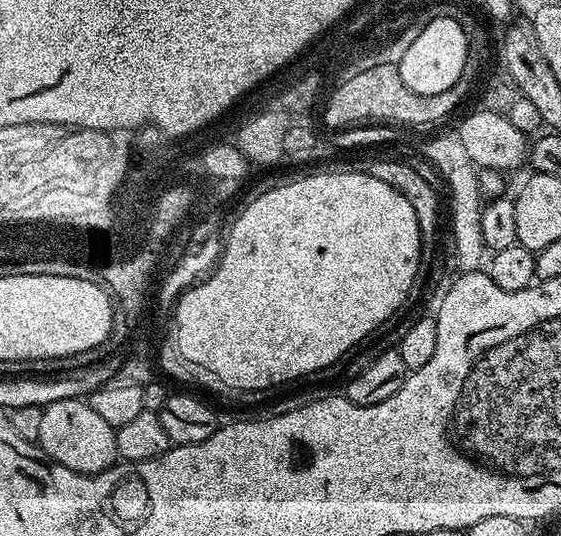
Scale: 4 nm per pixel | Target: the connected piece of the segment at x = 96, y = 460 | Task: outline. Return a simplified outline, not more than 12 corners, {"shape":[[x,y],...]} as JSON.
{"shape":[[85,400],[42,409],[37,444],[77,473],[119,460],[116,431]]}

